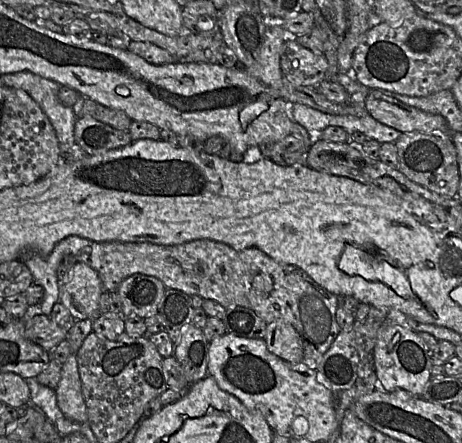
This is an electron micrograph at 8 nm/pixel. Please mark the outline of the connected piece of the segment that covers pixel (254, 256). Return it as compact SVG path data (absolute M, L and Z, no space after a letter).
M69 236L58 242L47 256L26 253L20 261L30 269L33 283L44 289L44 296L39 304L39 309L46 316L50 316L54 304L60 302L57 268L63 257L67 255L73 255L77 262L85 263L93 268L99 275L104 291L117 291L119 284L125 278L139 273L156 277L166 288L180 290L189 296L198 295L203 299L215 300L226 308L247 307L258 314L267 324L278 319L284 320L299 335L304 352L303 363L313 370L317 369L320 359L341 332L336 321L340 297L317 284L304 270L294 265L279 263L256 248L236 250L224 243L212 240L194 240L180 245L164 246L151 243L97 243L78 236Z

